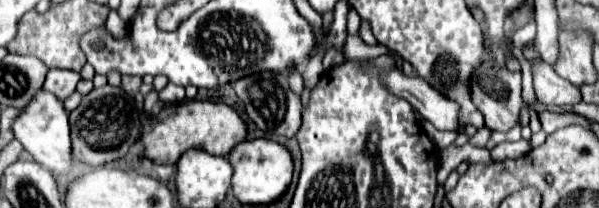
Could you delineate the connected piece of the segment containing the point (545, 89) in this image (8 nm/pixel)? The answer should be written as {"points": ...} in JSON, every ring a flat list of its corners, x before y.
{"points":[[539,60,531,62,531,72,533,72,533,86,535,86,535,96,543,104,577,104,581,100,579,90,565,82,561,76,553,72,553,68]]}

